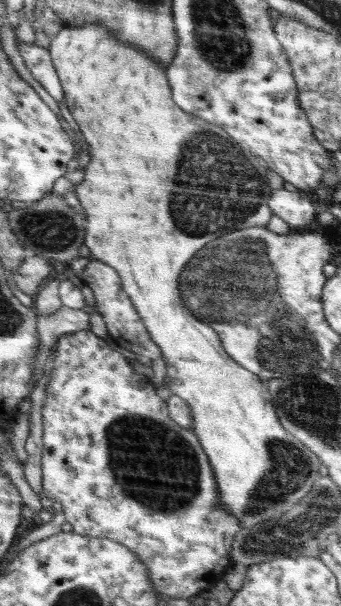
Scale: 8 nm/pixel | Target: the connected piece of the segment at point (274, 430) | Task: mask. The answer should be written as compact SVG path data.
M96 25L95 29L85 29L84 27L68 28L63 26L61 31L51 38L50 46L47 50L51 55L52 65L54 65L62 84L66 107L68 107L70 115L78 124L80 133L88 141L90 153L92 153L92 161L84 169L84 177L86 179L79 185L76 185L76 197L80 205L86 209L86 215L88 215L83 244L90 250L90 258L106 262L106 264L117 271L123 291L129 296L132 304L134 304L134 309L142 318L142 322L144 322L144 326L146 326L148 333L151 335L152 341L160 348L162 359L166 364L164 385L171 394L182 398L190 406L193 433L201 443L202 449L208 456L210 466L214 470L214 478L216 478L218 492L220 492L220 499L218 499L220 508L228 508L232 512L232 516L238 518L240 528L250 528L254 524L283 516L283 513L294 508L302 497L308 495L309 491L312 491L314 483L321 477L318 469L320 469L323 463L302 442L298 442L298 439L295 439L290 433L285 431L282 424L278 421L267 383L263 382L255 373L238 365L224 351L224 347L222 347L222 343L219 341L218 333L214 333L214 329L206 325L205 322L200 321L186 309L181 301L181 295L178 290L178 275L180 275L180 271L184 269L192 255L198 249L204 247L204 243L208 243L212 239L218 239L220 235L226 235L226 233L236 231L236 229L265 227L269 223L273 213L270 207L268 207L267 202L273 191L267 185L268 168L266 168L266 163L262 159L258 159L257 156L254 157L242 145L238 145L226 131L222 131L222 127L203 120L198 116L192 116L178 107L172 99L171 87L166 77L167 68L162 66L158 60L152 59L152 56L148 57L146 53L142 53L138 47L134 47L130 43L118 41L114 34L107 31L105 27Z

